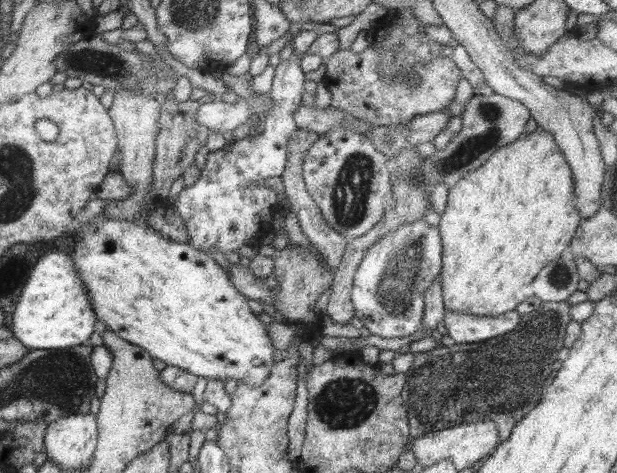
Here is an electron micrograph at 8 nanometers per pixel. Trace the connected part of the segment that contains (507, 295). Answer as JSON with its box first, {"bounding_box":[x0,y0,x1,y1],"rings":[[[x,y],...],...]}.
{"bounding_box":[438,128,582,317],"rings":[[[539,128],[534,132],[525,133],[517,141],[504,145],[497,152],[493,152],[489,156],[489,160],[483,165],[477,167],[473,172],[467,174],[462,180],[459,180],[453,188],[449,188],[449,196],[447,199],[447,207],[443,215],[438,229],[442,231],[443,242],[445,243],[445,252],[443,252],[443,269],[440,278],[442,279],[443,303],[445,303],[445,313],[465,313],[465,315],[477,315],[477,317],[499,317],[503,313],[514,312],[523,301],[529,299],[529,295],[533,295],[533,291],[527,291],[531,281],[538,277],[539,272],[550,264],[551,261],[557,260],[559,256],[564,255],[568,251],[575,233],[579,228],[582,220],[579,217],[579,211],[575,207],[575,184],[573,184],[573,173],[562,148],[555,141],[551,132]]]}

